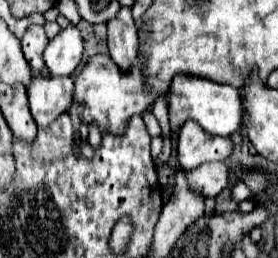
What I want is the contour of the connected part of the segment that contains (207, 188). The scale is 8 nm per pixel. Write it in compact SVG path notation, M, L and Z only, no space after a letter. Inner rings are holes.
M204 163L188 173L188 183L204 197L216 197L228 185L228 167L224 163Z

